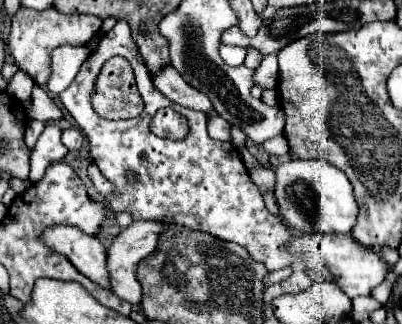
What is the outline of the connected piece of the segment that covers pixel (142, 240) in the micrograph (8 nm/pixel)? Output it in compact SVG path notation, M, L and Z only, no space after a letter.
M135 220L117 238L113 238L113 242L107 250L107 270L109 270L111 292L117 294L121 300L129 300L131 304L141 302L141 284L137 280L137 266L145 256L149 256L155 250L159 232L161 232L161 222Z

